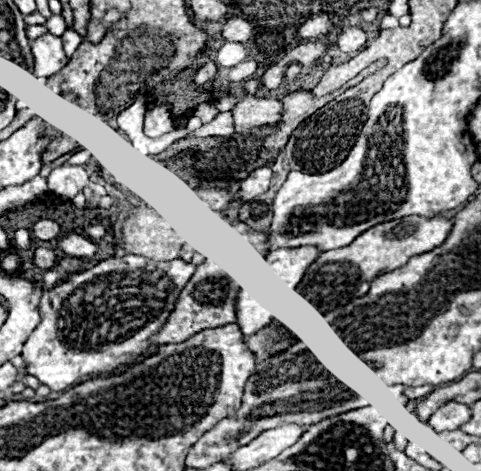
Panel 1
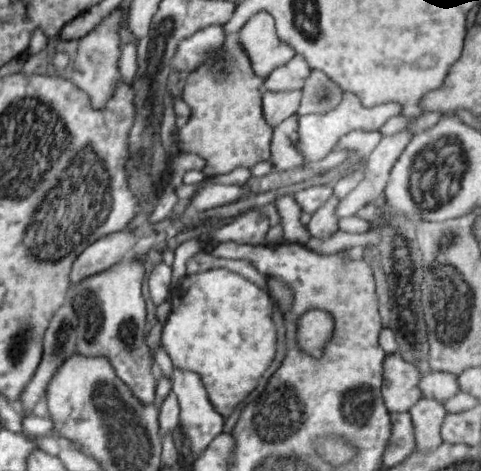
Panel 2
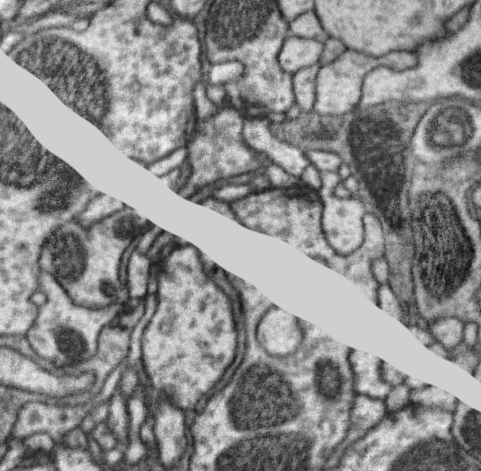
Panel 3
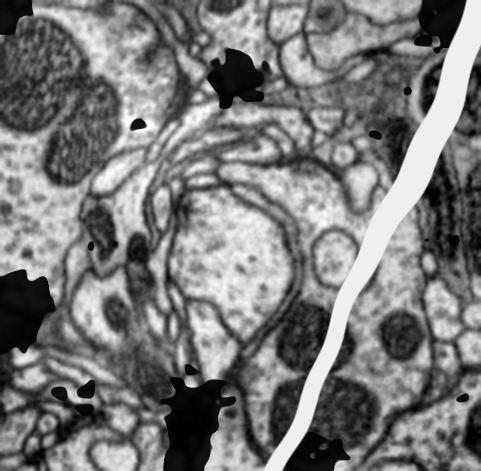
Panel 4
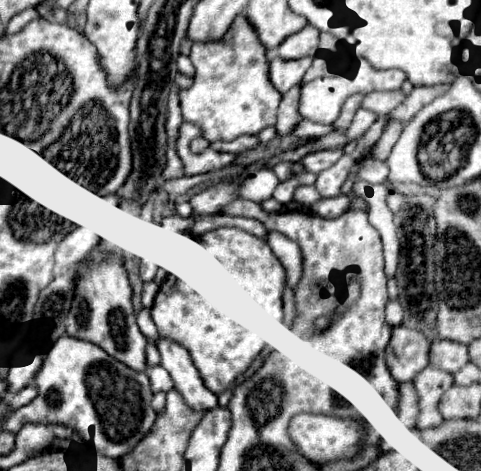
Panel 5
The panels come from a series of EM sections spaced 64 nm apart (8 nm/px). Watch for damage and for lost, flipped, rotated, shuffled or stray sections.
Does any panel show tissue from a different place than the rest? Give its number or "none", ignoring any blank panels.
1

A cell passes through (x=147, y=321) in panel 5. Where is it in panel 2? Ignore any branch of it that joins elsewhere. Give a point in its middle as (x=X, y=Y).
(x=164, y=361)

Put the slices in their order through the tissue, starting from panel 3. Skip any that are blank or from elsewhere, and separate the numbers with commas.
3, 4, 2, 5

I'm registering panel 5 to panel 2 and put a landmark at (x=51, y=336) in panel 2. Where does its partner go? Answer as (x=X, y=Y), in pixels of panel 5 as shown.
(x=41, y=311)

